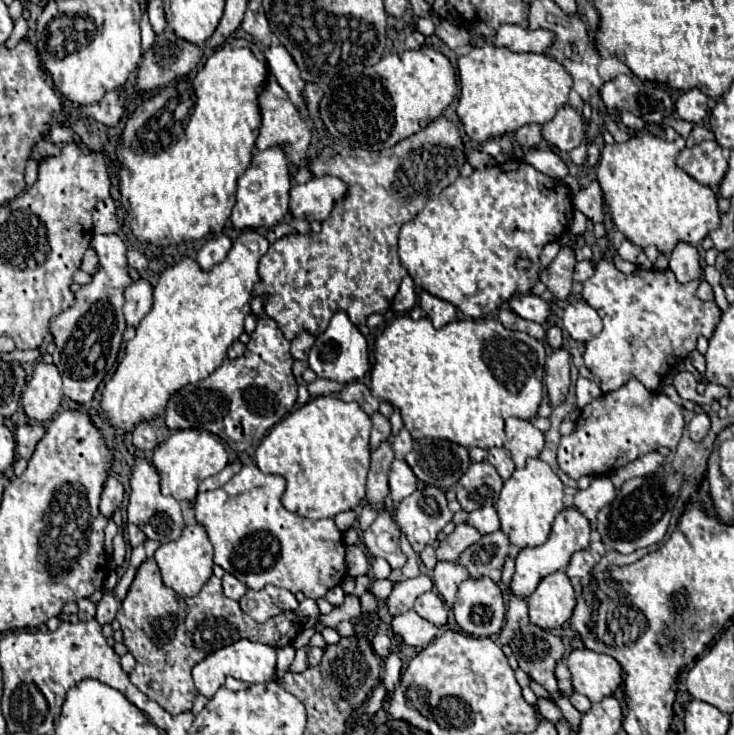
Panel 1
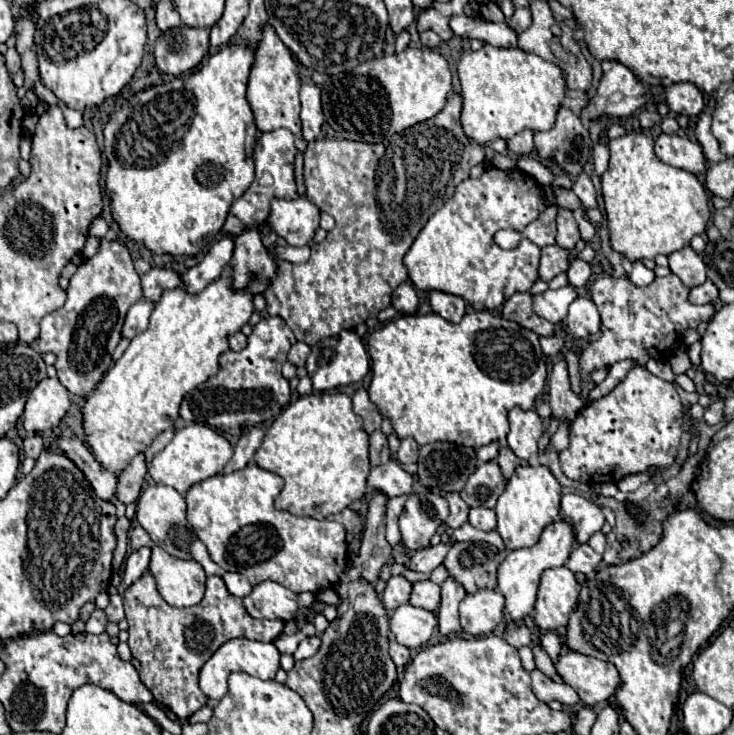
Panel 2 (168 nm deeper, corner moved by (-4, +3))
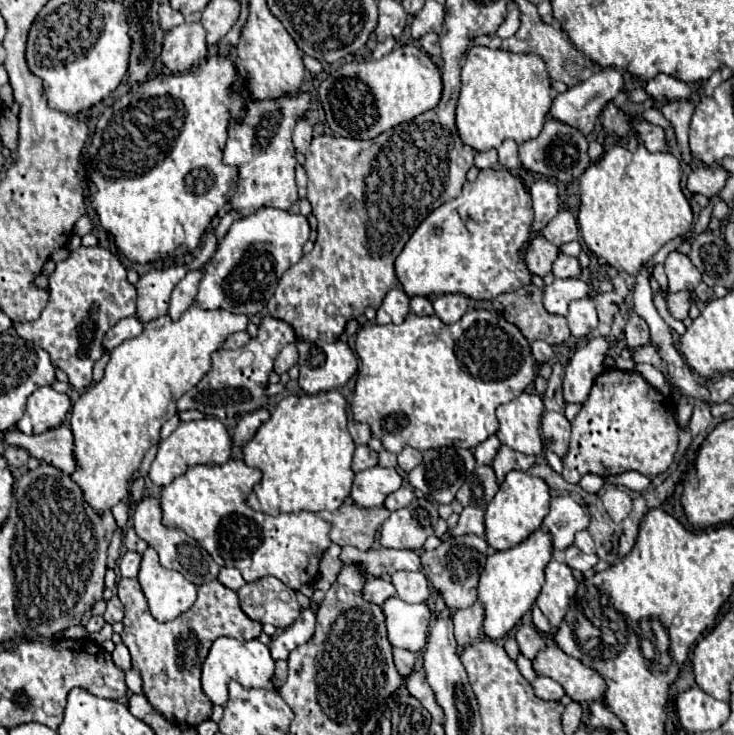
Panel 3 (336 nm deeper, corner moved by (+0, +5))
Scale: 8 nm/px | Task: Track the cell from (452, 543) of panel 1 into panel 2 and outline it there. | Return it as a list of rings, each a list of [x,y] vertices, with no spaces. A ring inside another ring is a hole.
[[[453,541],[439,543],[435,547],[427,547],[427,549],[415,551],[415,555],[411,557],[411,569],[417,571],[417,573],[429,575],[435,567],[439,567],[445,561],[445,557],[447,557],[451,547],[453,547]]]

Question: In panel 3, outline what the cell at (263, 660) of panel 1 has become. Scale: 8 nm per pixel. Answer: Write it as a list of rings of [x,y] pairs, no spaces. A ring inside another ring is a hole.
[[[219,637],[211,649],[209,655],[203,663],[203,675],[201,675],[201,685],[203,685],[203,693],[215,703],[215,705],[225,705],[227,703],[227,685],[231,679],[235,679],[237,683],[241,683],[245,689],[253,689],[253,687],[267,687],[267,683],[273,677],[273,669],[275,669],[275,661],[269,653],[269,647],[263,645],[257,639],[251,641],[239,641],[233,637]]]

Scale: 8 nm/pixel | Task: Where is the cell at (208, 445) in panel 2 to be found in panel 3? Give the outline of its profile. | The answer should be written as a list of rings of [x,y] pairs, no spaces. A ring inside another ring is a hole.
[[[207,417],[207,419],[199,419],[199,421],[181,421],[179,427],[159,443],[159,451],[157,457],[151,463],[149,469],[149,479],[159,485],[165,487],[169,485],[177,475],[183,475],[189,467],[197,465],[197,463],[227,463],[231,457],[231,437],[225,429],[225,425],[215,419],[215,417]]]

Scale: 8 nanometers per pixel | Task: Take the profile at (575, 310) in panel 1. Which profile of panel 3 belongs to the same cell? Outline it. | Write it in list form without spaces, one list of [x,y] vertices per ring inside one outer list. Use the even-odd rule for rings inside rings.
[[[579,299],[579,301],[573,301],[569,305],[569,315],[567,315],[567,321],[569,321],[569,329],[571,329],[571,335],[575,337],[587,337],[597,325],[597,311],[595,311],[595,305],[591,299]]]

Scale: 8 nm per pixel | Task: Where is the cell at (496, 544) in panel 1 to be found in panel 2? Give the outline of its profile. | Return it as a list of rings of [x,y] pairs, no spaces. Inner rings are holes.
[[[463,541],[453,545],[443,565],[447,567],[449,575],[461,581],[467,593],[475,593],[483,587],[495,589],[501,553],[485,541]]]

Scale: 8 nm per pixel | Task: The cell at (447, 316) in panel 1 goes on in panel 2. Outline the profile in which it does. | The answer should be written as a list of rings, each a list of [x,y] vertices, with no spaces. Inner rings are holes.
[[[431,291],[429,301],[433,311],[451,323],[459,323],[461,317],[465,315],[465,301],[461,297],[455,297],[443,291]]]

